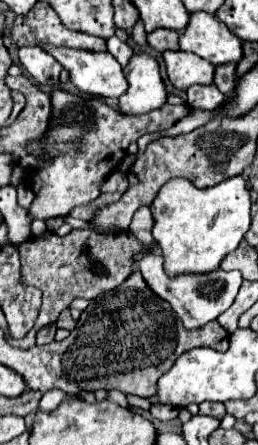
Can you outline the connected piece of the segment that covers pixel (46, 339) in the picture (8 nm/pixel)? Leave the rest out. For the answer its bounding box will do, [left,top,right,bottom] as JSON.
[36,323,57,345]

